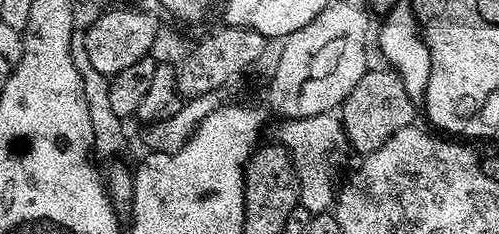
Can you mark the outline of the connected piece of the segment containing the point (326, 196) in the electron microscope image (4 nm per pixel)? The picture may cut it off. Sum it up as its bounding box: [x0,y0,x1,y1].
[278,112,347,213]

